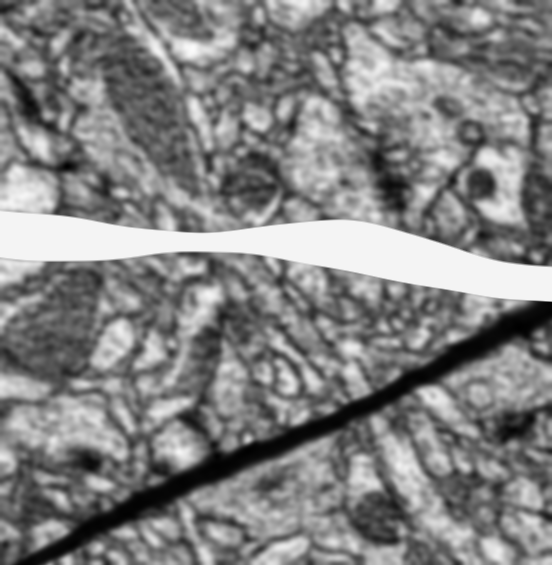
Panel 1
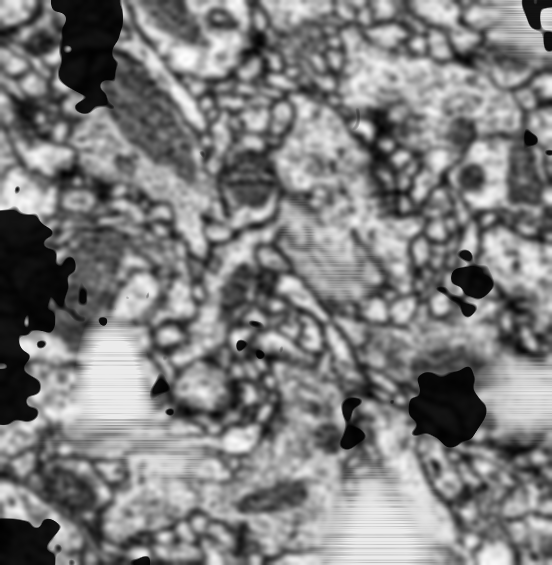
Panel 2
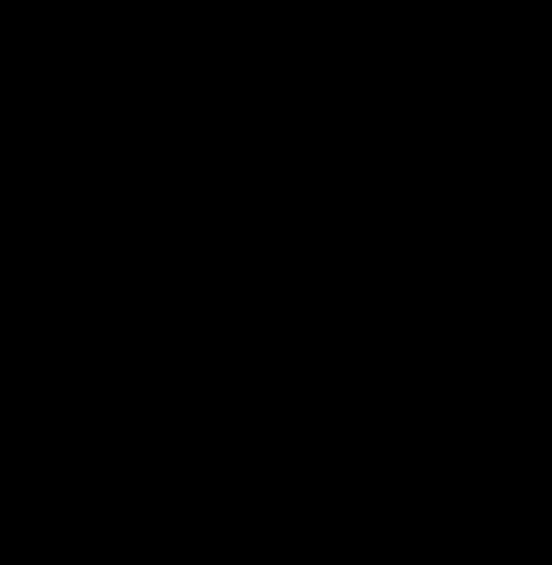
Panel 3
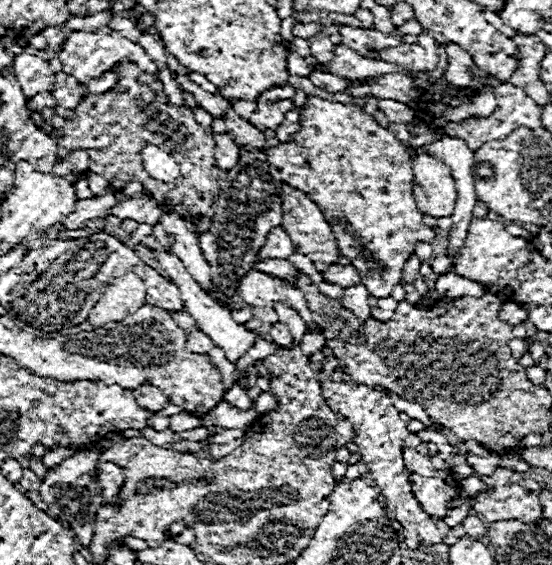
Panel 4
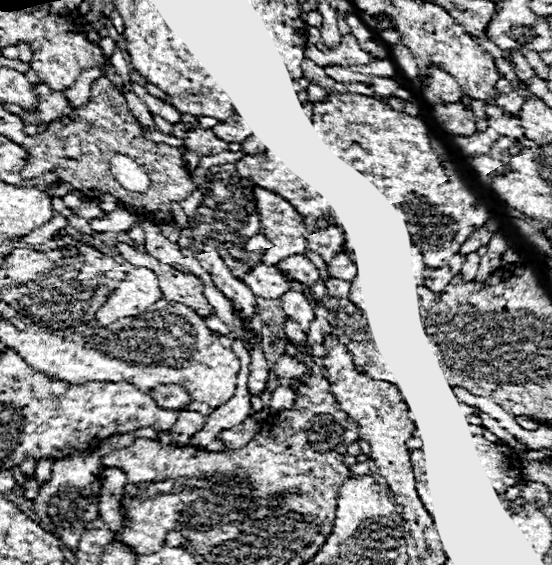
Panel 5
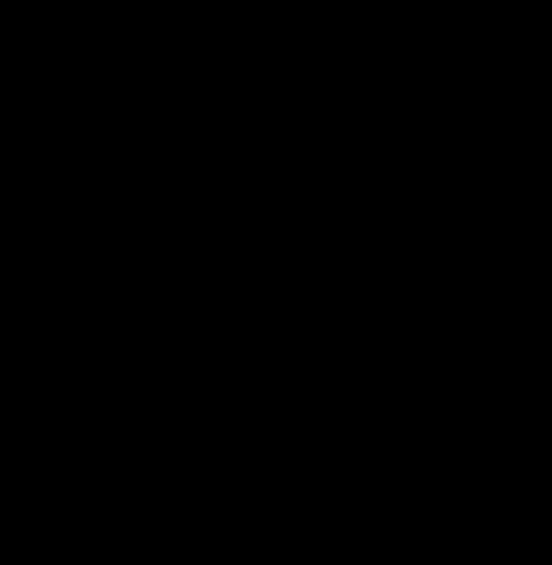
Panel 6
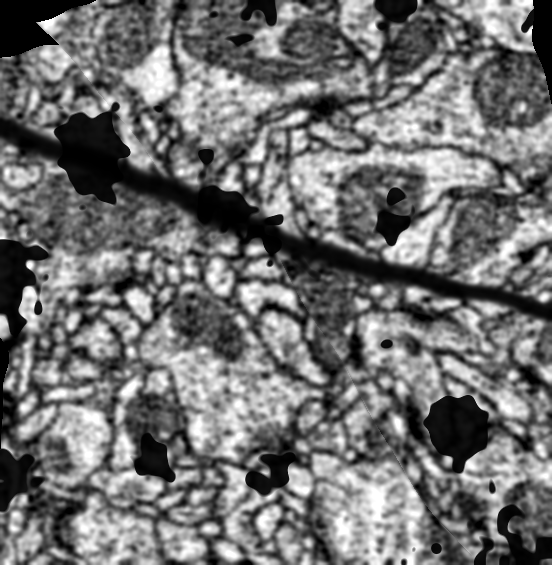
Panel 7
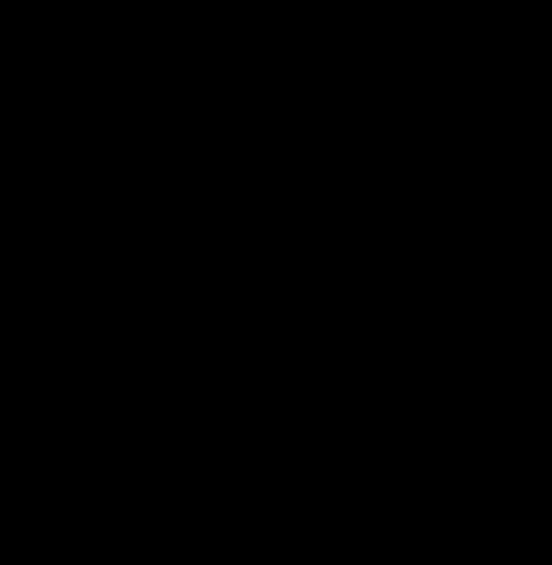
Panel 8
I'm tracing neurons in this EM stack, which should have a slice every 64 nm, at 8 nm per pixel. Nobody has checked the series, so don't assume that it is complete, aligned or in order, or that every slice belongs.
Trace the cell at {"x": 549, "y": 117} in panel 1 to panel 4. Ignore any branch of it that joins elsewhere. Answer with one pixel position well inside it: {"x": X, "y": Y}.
{"x": 551, "y": 72}

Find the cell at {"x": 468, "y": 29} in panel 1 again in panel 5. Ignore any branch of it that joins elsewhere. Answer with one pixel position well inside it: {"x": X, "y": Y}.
{"x": 514, "y": 28}

